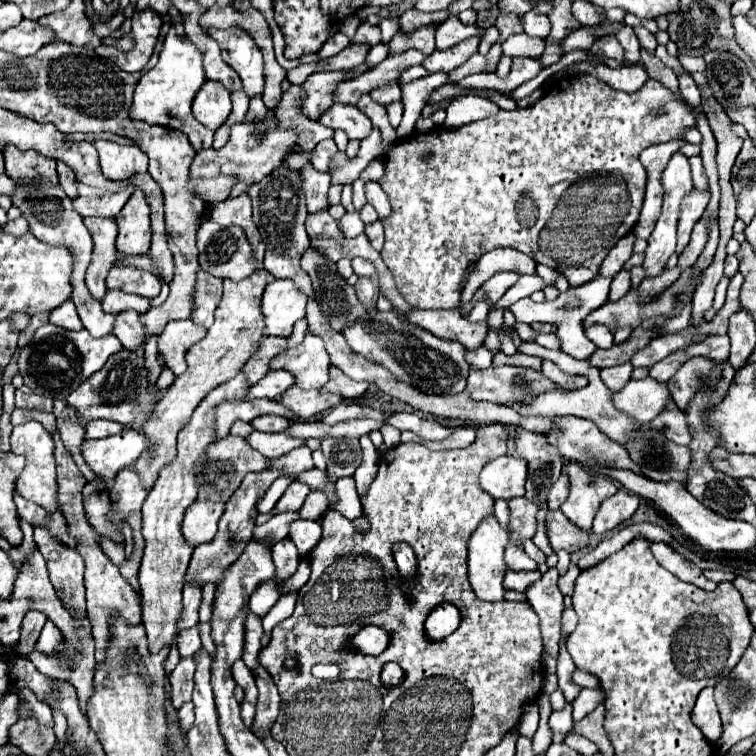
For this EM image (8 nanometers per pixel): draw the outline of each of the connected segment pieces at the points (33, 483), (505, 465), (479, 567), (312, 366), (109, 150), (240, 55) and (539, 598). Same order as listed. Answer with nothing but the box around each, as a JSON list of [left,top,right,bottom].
[[10,420,58,512],[478,456,528,500],[468,516,508,602],[270,334,330,388],[94,140,148,182],[208,28,264,96],[526,568,564,656]]

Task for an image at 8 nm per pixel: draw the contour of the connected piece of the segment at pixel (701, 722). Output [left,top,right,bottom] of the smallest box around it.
[694,688,722,742]

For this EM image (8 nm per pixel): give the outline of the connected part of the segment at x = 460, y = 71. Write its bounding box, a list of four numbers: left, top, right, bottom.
[450,54,486,84]

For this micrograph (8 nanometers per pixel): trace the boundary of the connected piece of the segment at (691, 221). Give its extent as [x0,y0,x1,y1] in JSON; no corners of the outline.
[676,190,710,254]

